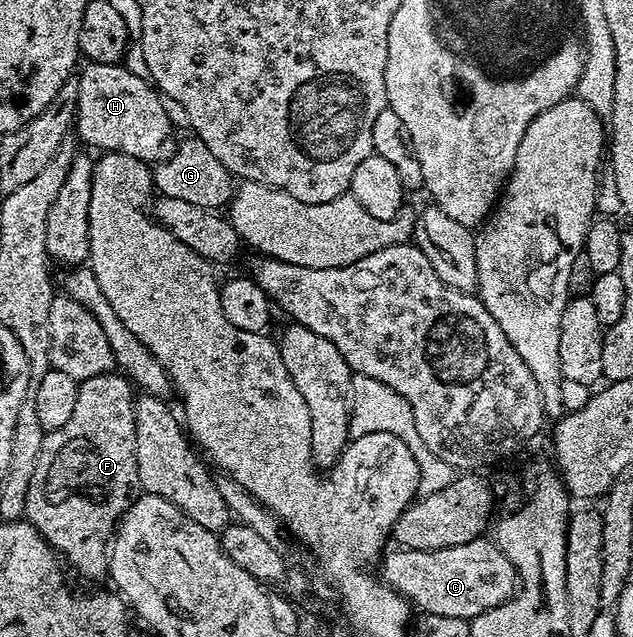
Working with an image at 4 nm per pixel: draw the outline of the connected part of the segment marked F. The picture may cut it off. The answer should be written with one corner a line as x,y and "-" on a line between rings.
120,373
79,380
74,413
70,413
62,429
47,432
42,441
34,477
30,477
30,489
26,489
24,519
69,568
77,567
90,578
103,580
108,574
110,540
139,487
133,384

